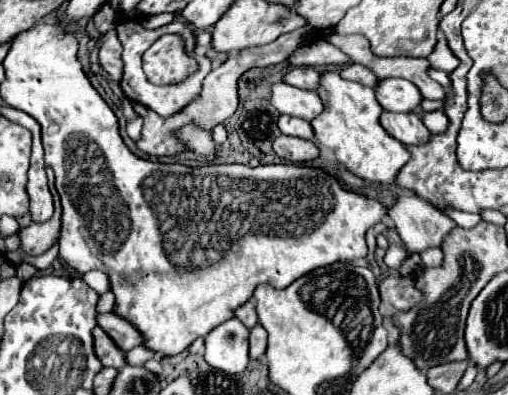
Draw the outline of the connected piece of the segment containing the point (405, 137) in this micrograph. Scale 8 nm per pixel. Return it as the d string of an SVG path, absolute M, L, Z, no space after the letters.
M383 112L381 114L381 126L385 128L385 132L389 132L389 136L393 136L395 140L399 140L401 144L425 144L429 140L429 130L423 126L421 118L413 112L403 112L403 114L395 114L395 112Z

